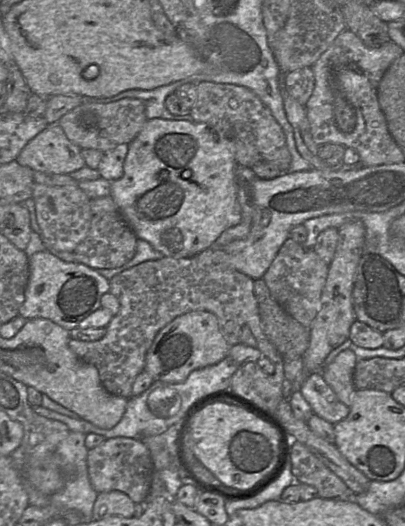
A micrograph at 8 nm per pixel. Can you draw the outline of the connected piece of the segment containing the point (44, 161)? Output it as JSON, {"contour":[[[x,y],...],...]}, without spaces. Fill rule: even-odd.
{"contour":[[[51,124],[40,132],[16,160],[46,174],[71,174],[86,166],[82,149],[67,138],[59,124]]]}

